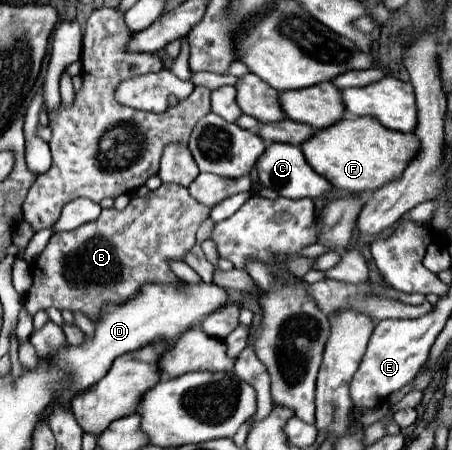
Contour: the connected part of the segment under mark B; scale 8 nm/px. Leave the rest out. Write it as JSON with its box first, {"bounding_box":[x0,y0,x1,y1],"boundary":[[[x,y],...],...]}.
{"bounding_box":[24,184,210,320],"boundary":[[[162,184],[158,190],[152,190],[148,196],[132,196],[126,210],[102,210],[100,218],[88,224],[82,224],[70,232],[56,232],[44,252],[32,264],[32,278],[34,284],[26,294],[24,310],[26,314],[34,316],[38,310],[70,310],[82,312],[90,320],[100,316],[100,310],[106,302],[110,304],[124,304],[138,290],[146,284],[176,284],[180,286],[182,280],[170,270],[170,260],[184,260],[184,256],[196,244],[196,230],[198,226],[210,216],[210,206],[196,202],[188,188],[176,184]]]}

